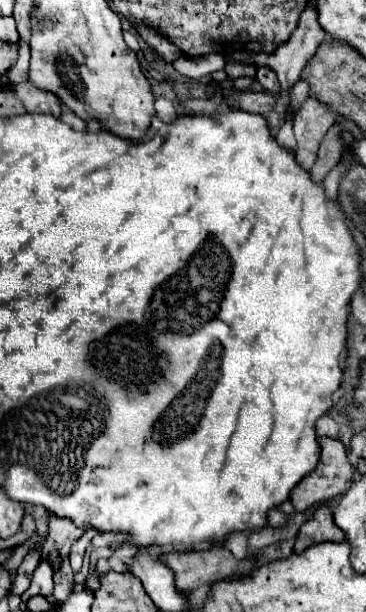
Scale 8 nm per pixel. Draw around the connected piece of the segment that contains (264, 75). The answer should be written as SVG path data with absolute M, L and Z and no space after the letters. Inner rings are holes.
M260 66L260 68L256 70L256 80L264 86L264 90L274 92L274 70L272 70L272 68Z

